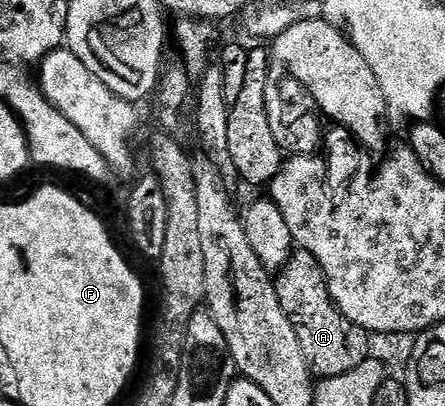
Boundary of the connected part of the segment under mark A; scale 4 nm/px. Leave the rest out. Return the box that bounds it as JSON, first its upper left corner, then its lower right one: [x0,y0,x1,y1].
[276,249,368,379]

